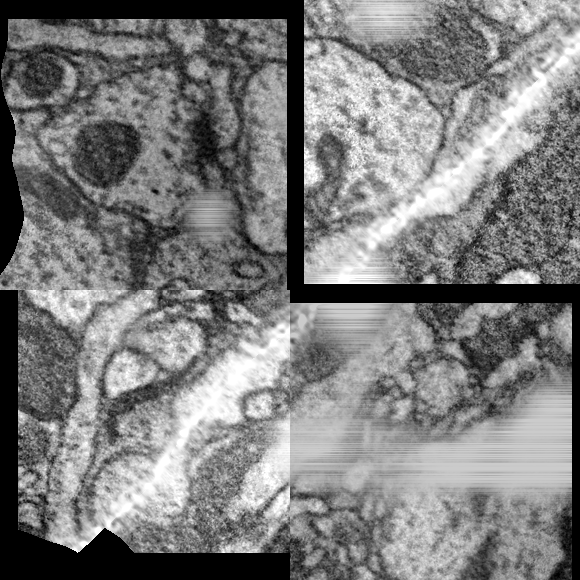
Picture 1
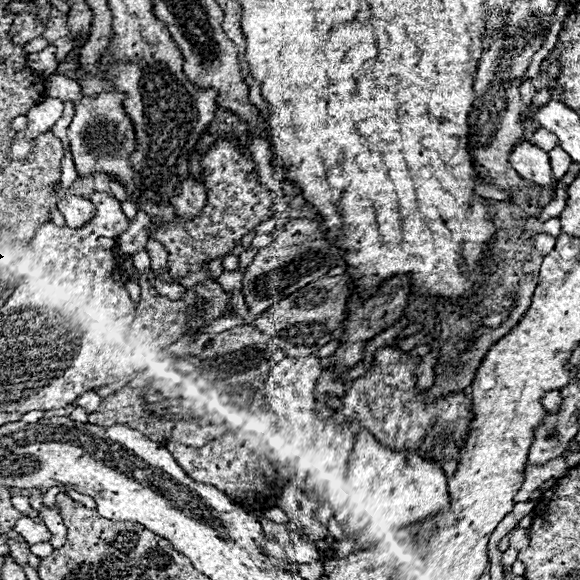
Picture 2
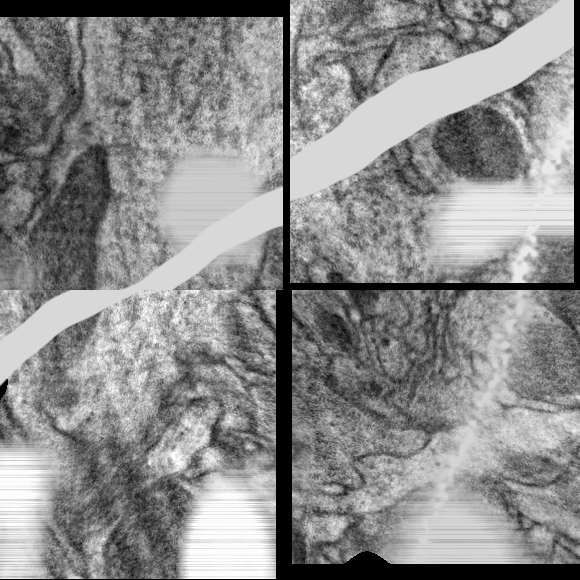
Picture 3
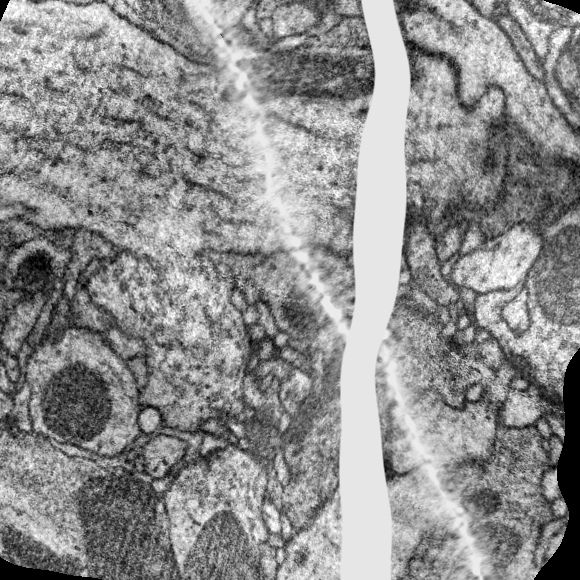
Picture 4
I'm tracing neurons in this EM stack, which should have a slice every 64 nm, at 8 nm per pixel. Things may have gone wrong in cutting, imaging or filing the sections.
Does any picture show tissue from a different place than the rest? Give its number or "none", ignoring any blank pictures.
1

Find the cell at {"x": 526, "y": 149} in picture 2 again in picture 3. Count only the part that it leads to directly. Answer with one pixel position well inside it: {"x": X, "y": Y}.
{"x": 14, "y": 204}

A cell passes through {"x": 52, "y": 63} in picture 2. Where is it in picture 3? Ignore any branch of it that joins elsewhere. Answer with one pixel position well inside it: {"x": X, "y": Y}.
{"x": 500, "y": 19}

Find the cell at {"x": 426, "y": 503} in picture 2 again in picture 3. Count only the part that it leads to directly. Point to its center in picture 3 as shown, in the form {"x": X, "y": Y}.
{"x": 174, "y": 451}

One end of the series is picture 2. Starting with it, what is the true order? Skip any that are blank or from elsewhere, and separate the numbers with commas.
2, 4, 3

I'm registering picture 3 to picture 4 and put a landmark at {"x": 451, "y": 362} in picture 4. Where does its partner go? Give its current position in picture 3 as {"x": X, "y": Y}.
{"x": 320, "y": 460}

